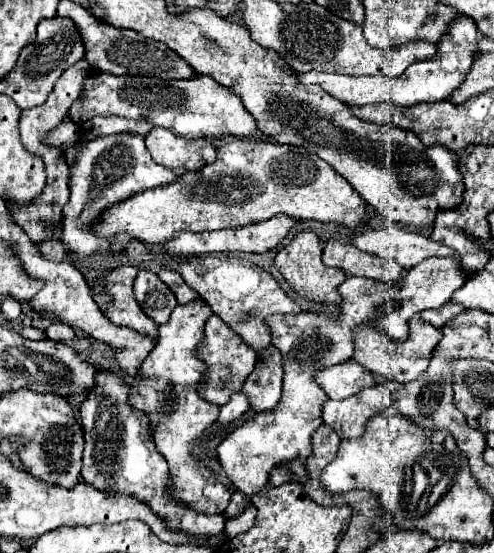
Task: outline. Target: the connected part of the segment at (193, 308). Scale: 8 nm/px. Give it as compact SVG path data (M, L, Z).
M196 299L194 303L178 305L172 311L170 321L160 325L158 329L156 347L150 351L150 355L144 359L140 367L142 379L136 385L132 385L130 405L134 409L144 411L150 417L156 449L166 457L168 465L174 465L174 469L182 469L182 465L188 465L188 469L192 469L192 475L204 475L204 487L200 491L190 489L186 503L192 509L212 515L212 513L224 513L232 495L218 479L214 485L212 471L206 469L204 465L198 465L198 461L190 455L194 441L204 435L204 431L216 421L220 411L218 405L208 403L196 391L198 383L206 375L206 365L194 355L194 349L204 337L204 323L210 315L212 311L202 299Z

